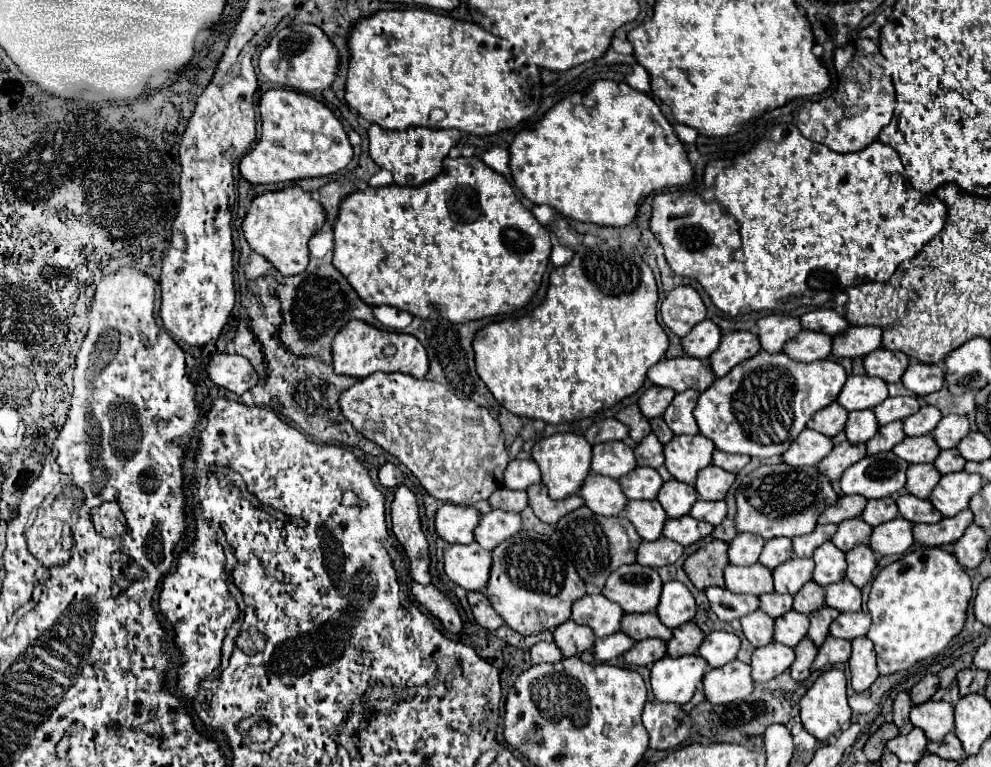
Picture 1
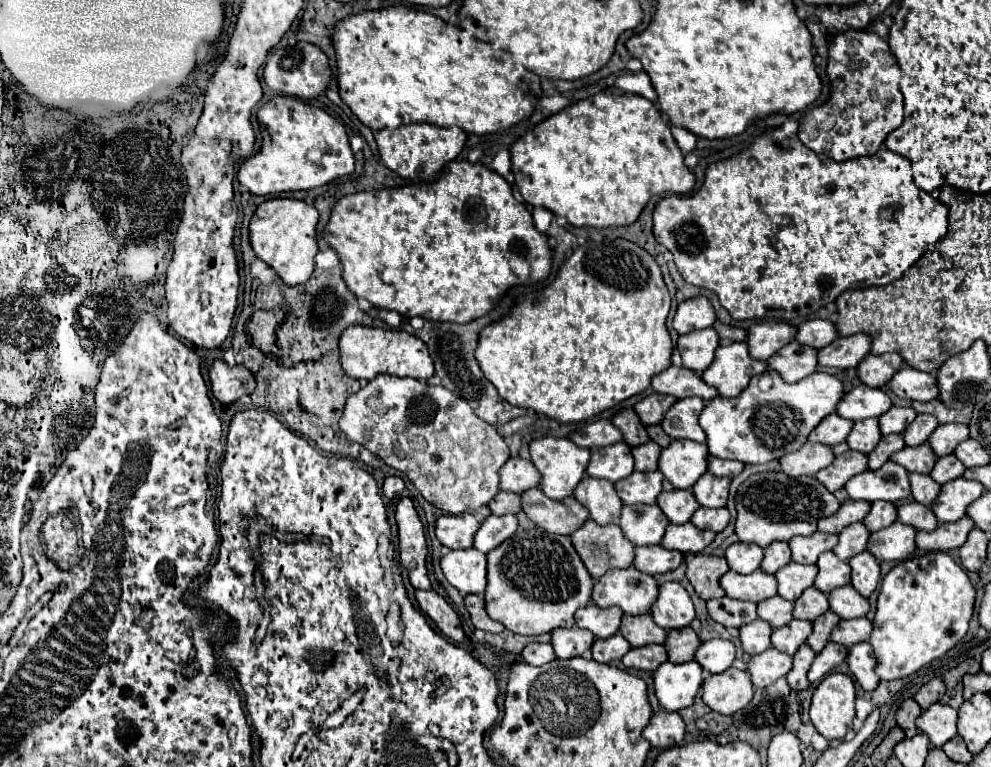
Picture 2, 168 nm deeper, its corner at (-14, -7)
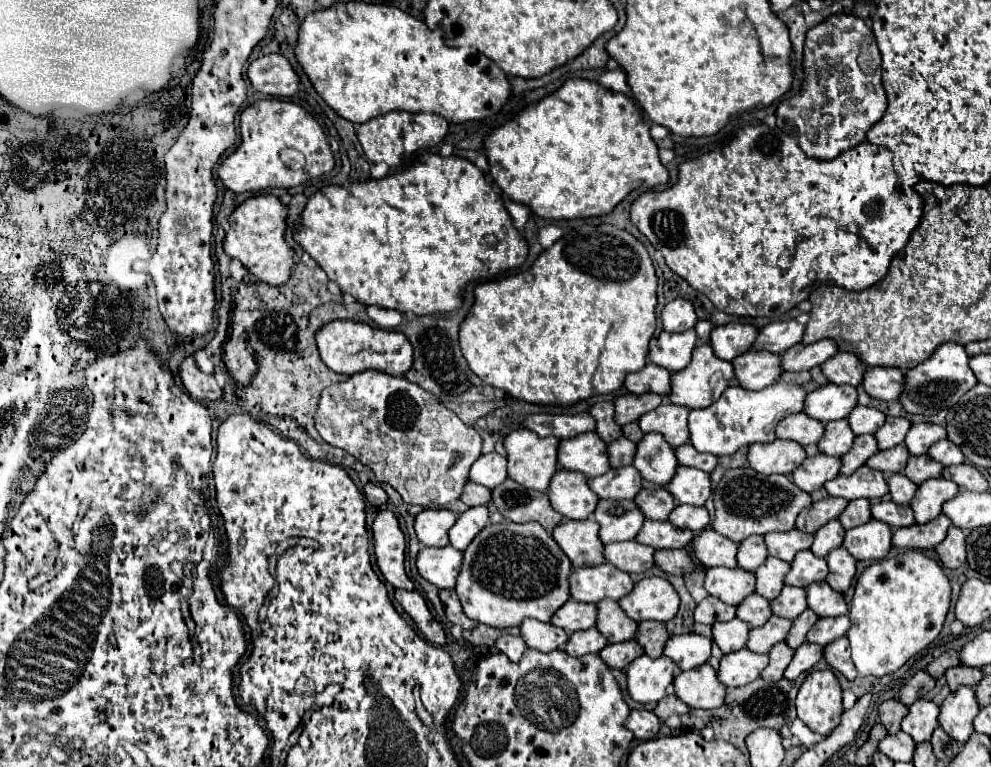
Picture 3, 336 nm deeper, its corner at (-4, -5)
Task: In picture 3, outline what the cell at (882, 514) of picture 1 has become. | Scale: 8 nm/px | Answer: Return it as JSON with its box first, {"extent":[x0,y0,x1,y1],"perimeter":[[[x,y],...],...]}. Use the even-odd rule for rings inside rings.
{"extent":[838,498,872,530],"perimeter":[[[860,498],[860,500],[852,500],[852,502],[848,504],[848,508],[840,514],[838,520],[840,520],[840,524],[842,524],[846,530],[856,528],[856,526],[866,524],[866,522],[872,520],[872,512],[870,512],[870,508],[872,508],[872,504],[870,504],[868,500],[864,500],[864,498]]]}

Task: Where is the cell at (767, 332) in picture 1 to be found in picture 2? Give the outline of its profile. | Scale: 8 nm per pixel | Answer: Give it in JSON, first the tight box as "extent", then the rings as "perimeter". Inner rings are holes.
{"extent":[746,322,794,360],"perimeter":[[[760,322],[752,324],[746,336],[748,354],[756,360],[766,360],[782,346],[794,340],[794,326],[784,322]]]}

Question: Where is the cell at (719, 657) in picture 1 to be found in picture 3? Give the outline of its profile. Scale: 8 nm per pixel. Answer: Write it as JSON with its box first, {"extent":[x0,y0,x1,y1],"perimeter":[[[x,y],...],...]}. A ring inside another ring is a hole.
{"extent":[664,634,712,670],"perimeter":[[[680,634],[670,636],[664,656],[672,658],[680,670],[692,670],[708,662],[712,652],[712,638],[700,636],[700,634]]]}

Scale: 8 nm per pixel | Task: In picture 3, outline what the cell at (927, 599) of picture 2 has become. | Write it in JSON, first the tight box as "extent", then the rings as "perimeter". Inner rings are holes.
{"extent":[848,550,952,678],"perimeter":[[[906,550],[868,566],[856,582],[848,612],[852,620],[848,640],[858,674],[878,678],[892,674],[914,654],[930,646],[944,626],[950,598],[952,586],[942,566],[920,550]]]}

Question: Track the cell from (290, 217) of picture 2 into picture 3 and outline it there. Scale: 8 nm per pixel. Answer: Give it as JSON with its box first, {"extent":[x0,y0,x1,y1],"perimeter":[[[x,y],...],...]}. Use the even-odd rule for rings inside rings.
{"extent":[224,194,294,286],"perimeter":[[[258,194],[240,204],[228,218],[228,232],[224,238],[224,252],[238,258],[244,268],[258,280],[270,286],[282,286],[292,276],[294,250],[286,244],[286,216],[288,208],[272,194]]]}

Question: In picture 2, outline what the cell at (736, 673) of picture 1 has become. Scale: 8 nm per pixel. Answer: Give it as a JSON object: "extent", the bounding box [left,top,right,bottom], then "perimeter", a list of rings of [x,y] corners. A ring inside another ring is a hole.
{"extent":[700,668,754,714],"perimeter":[[[736,668],[706,676],[700,690],[704,704],[720,714],[734,714],[742,710],[750,702],[750,696],[754,692],[748,674]]]}

